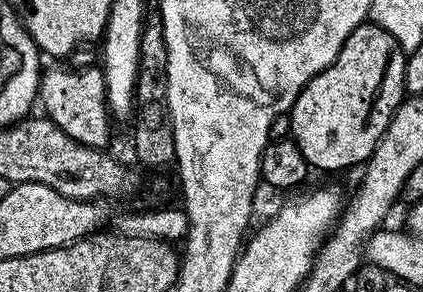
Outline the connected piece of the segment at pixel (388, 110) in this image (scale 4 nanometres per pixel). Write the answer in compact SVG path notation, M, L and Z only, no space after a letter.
M366 23L355 27L343 43L339 55L319 75L315 75L303 87L295 99L289 118L293 124L291 139L303 151L303 159L309 167L317 169L349 169L368 162L380 137L387 131L393 113L406 96L405 59L407 53L383 27Z

